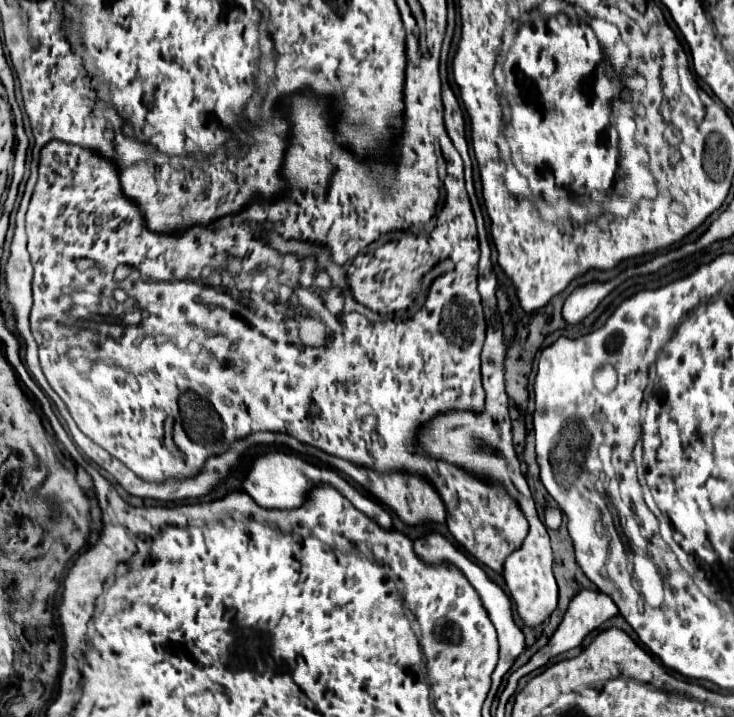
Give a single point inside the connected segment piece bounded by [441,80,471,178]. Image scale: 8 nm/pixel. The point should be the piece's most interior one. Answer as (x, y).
(454, 122)

